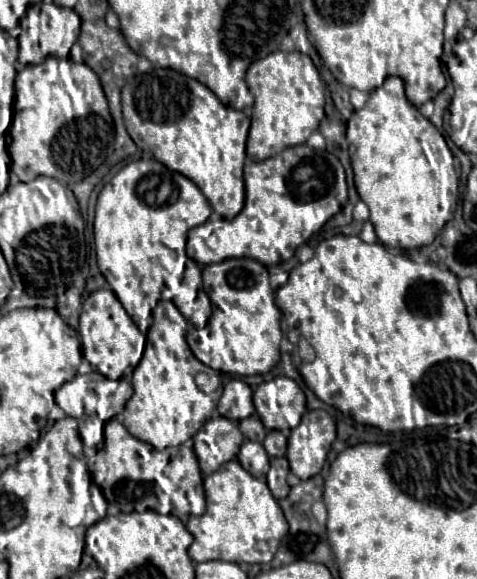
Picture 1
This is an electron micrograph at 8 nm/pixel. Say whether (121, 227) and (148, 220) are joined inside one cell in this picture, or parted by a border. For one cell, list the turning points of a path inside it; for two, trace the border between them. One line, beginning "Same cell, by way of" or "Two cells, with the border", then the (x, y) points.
Same cell, by way of (134, 224)

